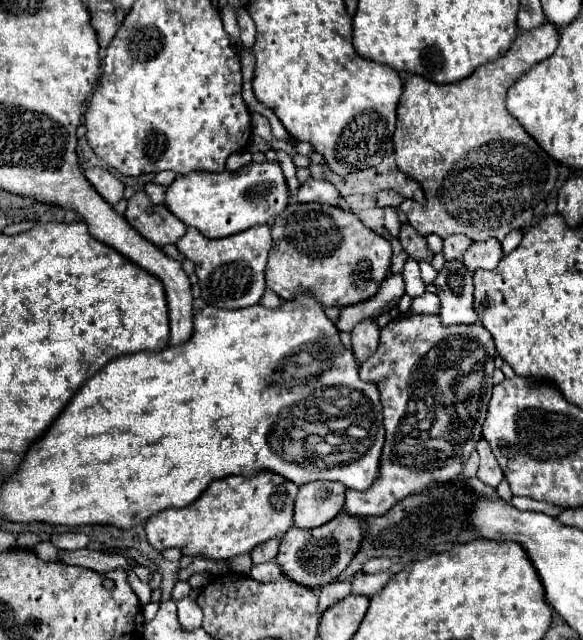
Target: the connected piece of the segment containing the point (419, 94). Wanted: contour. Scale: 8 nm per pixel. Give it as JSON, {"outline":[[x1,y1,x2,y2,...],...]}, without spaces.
{"outline":[[542,23,532,31,520,29,512,47,496,61,478,67,470,77,440,85,420,75,408,75,398,101,398,121,394,131,394,151,398,169,416,179,426,195,426,203,420,205,414,199,404,199,400,209,406,213,408,223,420,233,436,233,440,237,452,233,464,233,472,241,498,239,502,241,512,229,524,229,532,223,534,207,546,199,558,177,558,163,524,131,524,127,506,109,508,87,524,75,540,59,546,59,558,47,558,29,552,23]]}

